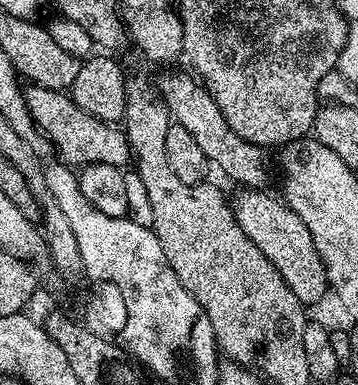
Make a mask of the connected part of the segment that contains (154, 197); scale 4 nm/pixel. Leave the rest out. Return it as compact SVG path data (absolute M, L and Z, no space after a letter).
M131 75L126 81L126 111L124 131L132 149L132 164L148 190L149 203L152 206L153 230L160 246L164 250L164 258L176 270L176 278L196 298L196 302L208 314L208 322L212 322L214 341L223 357L234 359L238 356L238 344L250 344L250 340L304 340L304 330L308 323L307 309L292 294L288 282L264 258L260 246L248 238L248 234L236 222L234 209L228 203L228 196L221 192L212 182L188 185L176 178L165 157L165 134L172 123L168 106L158 95L158 89L149 84L142 76Z

